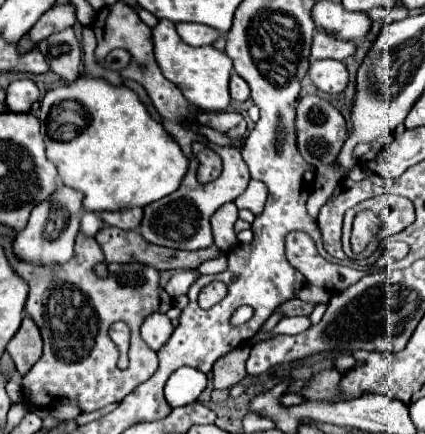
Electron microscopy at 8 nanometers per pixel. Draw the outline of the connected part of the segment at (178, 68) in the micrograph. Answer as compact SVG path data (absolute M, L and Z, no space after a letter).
M160 19L156 27L152 27L154 55L166 79L170 79L176 87L182 89L182 95L202 111L224 111L230 103L228 81L232 75L232 59L214 49L214 47L190 47L186 45L176 27L168 19Z

